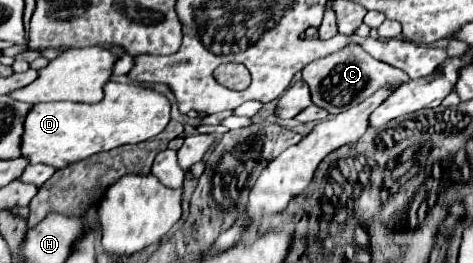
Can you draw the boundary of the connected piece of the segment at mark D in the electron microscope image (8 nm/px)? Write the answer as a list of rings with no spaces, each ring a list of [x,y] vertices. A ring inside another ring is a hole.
[[[111,81],[105,85],[103,101],[99,101],[97,105],[83,105],[71,101],[35,105],[25,119],[21,153],[31,163],[45,163],[61,169],[95,153],[109,151],[119,145],[135,145],[159,135],[171,119],[169,111],[169,99],[153,91],[151,87],[121,85]]]

